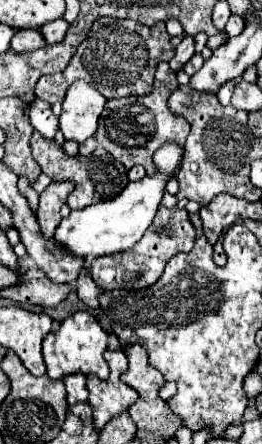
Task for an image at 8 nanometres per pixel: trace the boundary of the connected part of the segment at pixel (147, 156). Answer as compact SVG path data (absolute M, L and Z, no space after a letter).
M176 79L158 81L154 83L152 93L148 93L146 97L110 99L106 103L106 109L102 111L98 131L94 133L94 137L90 137L86 143L80 143L80 155L90 155L94 149L104 147L126 169L142 165L146 169L146 175L150 175L154 171L156 149L166 145L166 141L178 141L178 145L184 147L186 137L190 133L190 123L182 115L174 115L166 103L176 87L178 87Z

